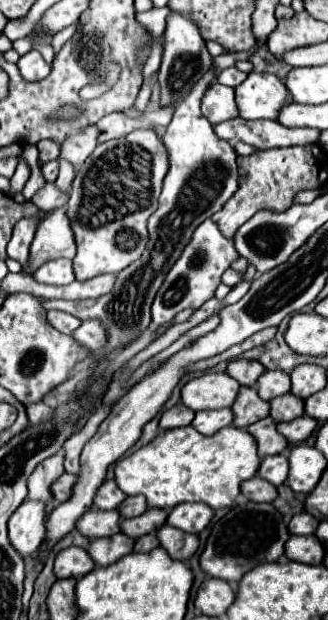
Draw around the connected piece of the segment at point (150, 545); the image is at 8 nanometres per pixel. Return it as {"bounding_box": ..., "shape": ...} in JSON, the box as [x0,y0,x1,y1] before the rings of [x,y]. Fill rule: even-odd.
{"bounding_box":[134,533,158,553],"shape":[[[154,533],[144,535],[144,537],[136,539],[136,543],[134,543],[134,551],[136,551],[136,553],[148,553],[148,551],[152,551],[154,547],[158,547],[158,539],[156,539]]]}

